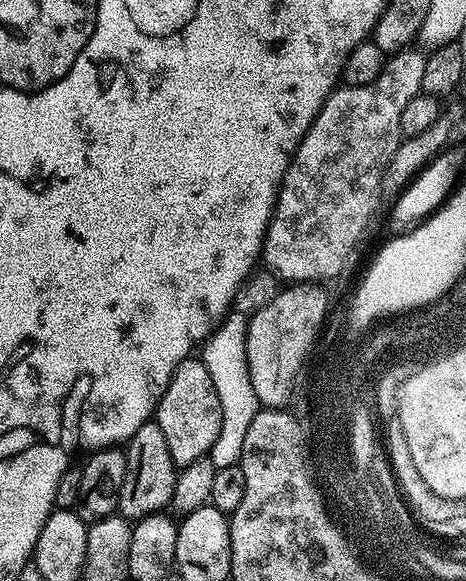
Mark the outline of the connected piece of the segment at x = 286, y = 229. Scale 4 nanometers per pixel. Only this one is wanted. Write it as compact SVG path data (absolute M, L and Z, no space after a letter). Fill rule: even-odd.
M408 47L400 53L390 54L383 62L383 72L377 75L377 79L368 85L348 85L346 87L336 87L325 99L319 108L318 115L315 116L311 125L307 128L307 134L299 140L295 152L291 154L287 168L283 170L283 181L279 185L279 190L275 194L274 208L270 214L270 221L266 226L266 233L263 236L261 248L261 261L268 265L283 283L327 283L330 277L335 277L343 269L343 264L347 261L347 256L351 253L351 248L359 241L359 236L367 229L367 224L371 221L371 216L375 213L375 208L381 202L380 189L382 187L382 175L387 165L393 159L401 140L401 111L405 111L405 103L413 99L423 88L421 75L425 75L426 56L418 53L415 47Z

